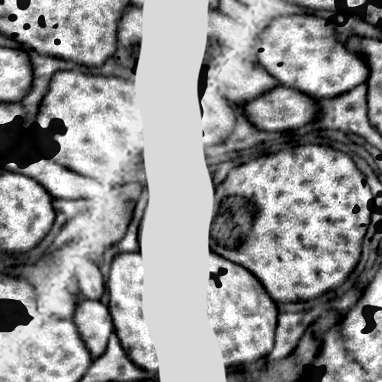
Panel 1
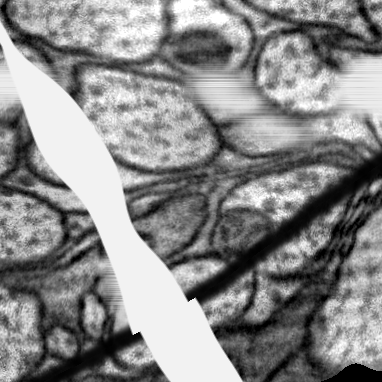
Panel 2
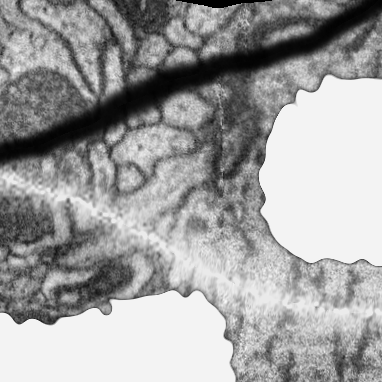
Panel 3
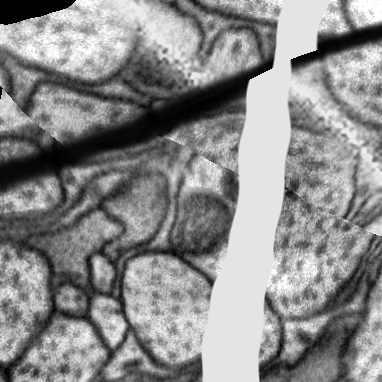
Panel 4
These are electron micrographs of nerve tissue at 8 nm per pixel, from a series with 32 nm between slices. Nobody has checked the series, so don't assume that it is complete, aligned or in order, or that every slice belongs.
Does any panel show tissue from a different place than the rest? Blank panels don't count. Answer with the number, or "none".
3

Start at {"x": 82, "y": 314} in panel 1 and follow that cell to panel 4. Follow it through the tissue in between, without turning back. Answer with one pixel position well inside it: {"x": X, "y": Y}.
{"x": 107, "y": 312}

